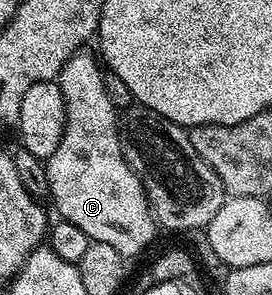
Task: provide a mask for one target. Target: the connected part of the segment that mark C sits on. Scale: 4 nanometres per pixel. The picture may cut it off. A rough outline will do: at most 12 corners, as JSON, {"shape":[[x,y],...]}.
{"shape":[[105,70],[60,72],[46,158],[59,220],[132,259],[158,226],[122,155]]}

